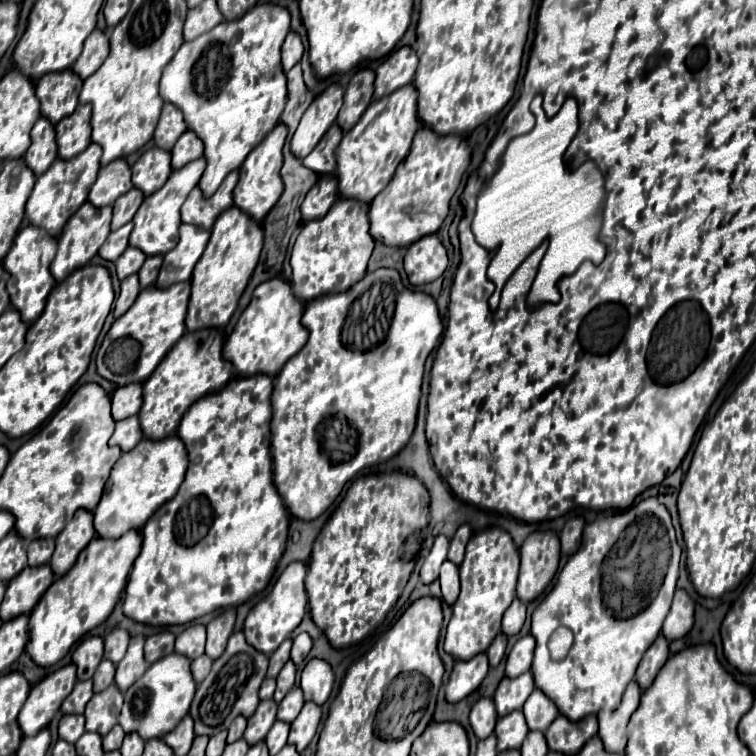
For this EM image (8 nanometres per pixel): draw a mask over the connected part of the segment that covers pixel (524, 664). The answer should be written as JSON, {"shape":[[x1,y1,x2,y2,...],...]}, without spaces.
{"shape":[[528,634,524,638,520,638,514,648,510,650,508,658,506,658,506,676,516,678,522,672,528,672,532,666,532,656,534,656,534,644,536,640]]}

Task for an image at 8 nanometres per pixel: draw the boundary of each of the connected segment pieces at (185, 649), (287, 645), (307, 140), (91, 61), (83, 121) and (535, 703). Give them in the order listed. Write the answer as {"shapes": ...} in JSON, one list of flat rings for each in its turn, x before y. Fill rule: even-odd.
{"shapes":[[[194,624,194,626,188,626,176,638,176,652,194,660,204,654,204,644,206,644,206,626]],[[284,640,280,644,280,648,270,656,270,668,268,668,268,678,276,678,278,672,282,670,282,666,290,660,290,648,292,648,292,640]],[[332,84,320,96,316,96,316,100,302,116,298,130,292,136,290,148,294,156,306,158,314,150,314,146,324,136,324,132,334,124,338,110,342,106,342,96,344,96,344,90,338,84]],[[94,30,94,32,86,38,84,50,82,50,80,58,76,60,76,64,72,66,72,70,74,70,82,80,86,80,88,76,92,76,92,74,102,66,102,62,106,60,108,52,110,52,108,36,106,36,102,30]],[[80,104,74,114,62,118,56,124,56,142,58,142,58,156,72,158,84,152,90,144,90,116,92,108,88,104]],[[538,688,530,694,530,698,526,700,522,712,524,712,524,716,526,716,528,728,530,728,530,730,540,730,540,732,546,732,546,728,548,728,548,726,556,720,556,716,558,716,556,704,554,704,542,690,538,690]]]}

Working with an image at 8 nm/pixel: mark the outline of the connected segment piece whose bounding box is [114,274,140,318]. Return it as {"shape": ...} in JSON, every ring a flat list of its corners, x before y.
{"shape":[[138,274,128,276,126,280,122,280,122,288,120,288,120,296,116,298,116,306,114,306,114,318,120,318,138,298,140,294,140,284,138,284]]}

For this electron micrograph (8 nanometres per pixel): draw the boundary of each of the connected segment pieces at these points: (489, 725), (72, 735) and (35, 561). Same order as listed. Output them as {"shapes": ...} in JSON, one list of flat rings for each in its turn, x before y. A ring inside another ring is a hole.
{"shapes":[[[480,698,480,700,472,706,470,724,472,724,474,734,476,734,480,740,486,738,486,736,490,736,490,734,494,732,496,720,498,720,498,714,496,714,496,708,494,708,492,698]],[[78,714,62,716,60,726,58,726,58,734,62,740,74,744,84,734,84,716,78,716]],[[54,538,34,540,28,546,28,566,42,566,48,564,54,552]]]}

